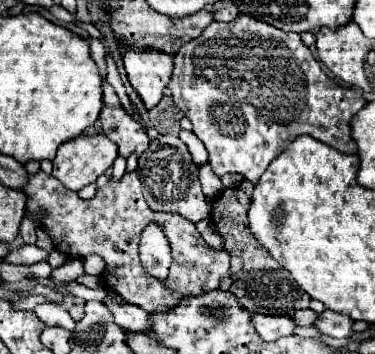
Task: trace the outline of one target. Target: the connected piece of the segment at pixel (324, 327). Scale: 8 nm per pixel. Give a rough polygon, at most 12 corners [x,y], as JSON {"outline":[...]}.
{"outline":[[322,311],[316,327],[322,335],[350,337],[352,319]]}

